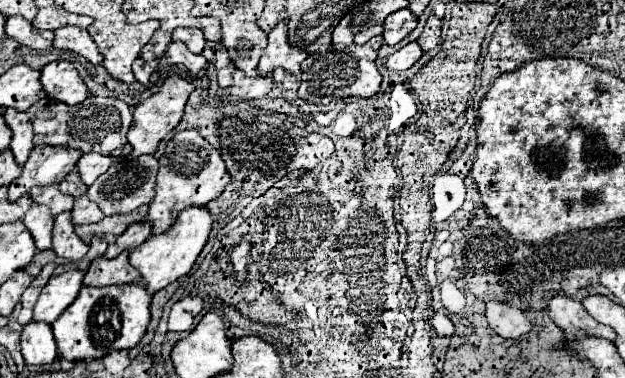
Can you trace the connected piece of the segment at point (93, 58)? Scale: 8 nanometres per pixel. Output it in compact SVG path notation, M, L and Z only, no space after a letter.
M64 26L58 28L54 32L54 48L60 50L72 50L80 56L84 56L88 62L92 64L100 64L102 62L102 54L98 52L94 40L90 38L90 34L78 26Z

